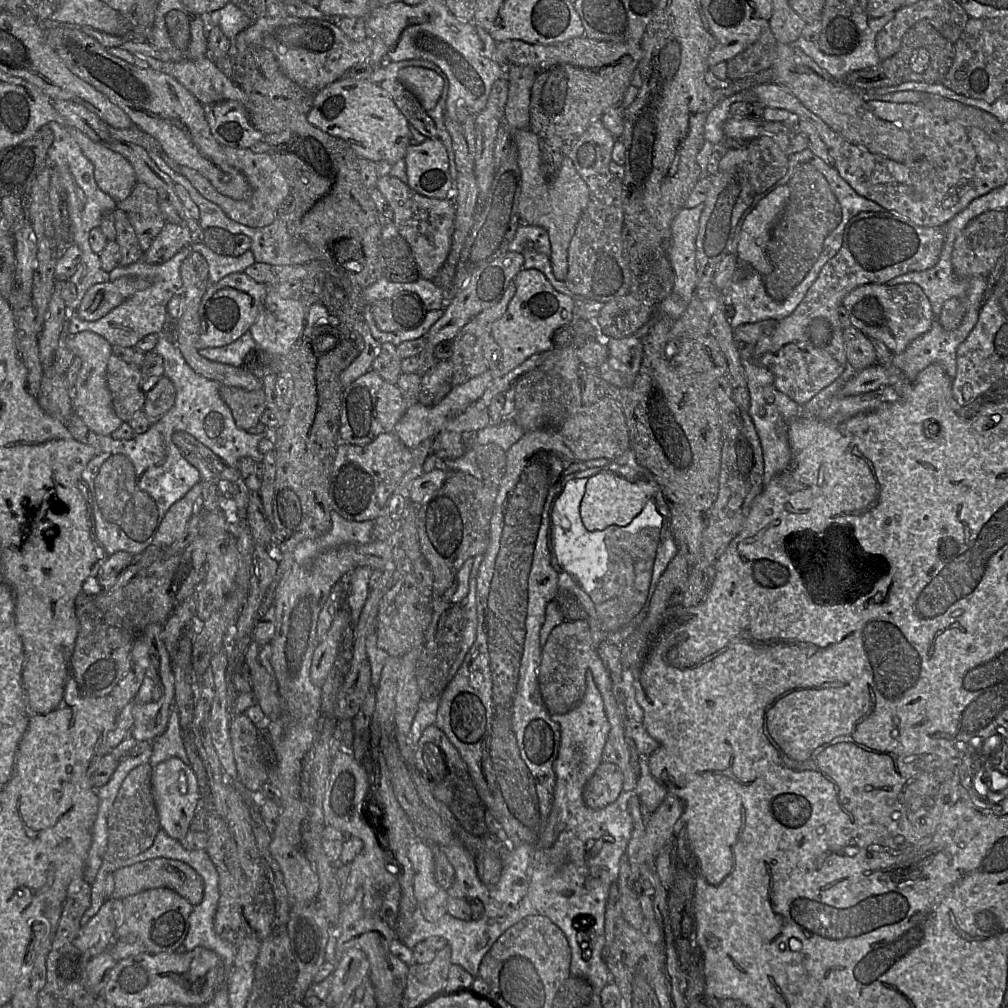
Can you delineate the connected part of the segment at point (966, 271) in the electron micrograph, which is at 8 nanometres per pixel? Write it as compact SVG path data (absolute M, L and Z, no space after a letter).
M991 210L974 218L957 236L952 252L952 267L958 278L987 278L1007 250L1006 210Z

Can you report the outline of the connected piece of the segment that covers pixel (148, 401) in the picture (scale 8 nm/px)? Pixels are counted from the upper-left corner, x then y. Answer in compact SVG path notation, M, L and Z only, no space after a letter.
M165 376L159 378L156 384L145 393L143 411L150 424L156 423L173 406L175 387Z

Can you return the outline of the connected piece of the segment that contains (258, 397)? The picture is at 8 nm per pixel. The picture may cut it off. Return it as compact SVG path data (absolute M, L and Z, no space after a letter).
M220 385L220 396L229 407L236 425L247 430L259 422L267 409L263 388L247 391L242 388Z

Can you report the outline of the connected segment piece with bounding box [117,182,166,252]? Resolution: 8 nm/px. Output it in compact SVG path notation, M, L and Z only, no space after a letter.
M136 182L130 195L117 203L117 208L126 213L145 252L166 223L156 191L144 183Z

